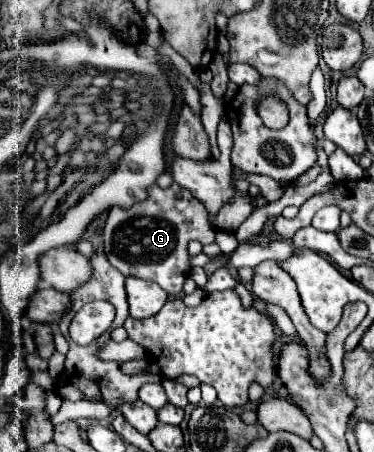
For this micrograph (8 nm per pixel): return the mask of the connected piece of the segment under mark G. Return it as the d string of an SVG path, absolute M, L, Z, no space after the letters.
M173 184L169 188L153 186L149 198L129 210L111 208L103 228L103 250L113 268L123 276L157 282L169 296L179 296L189 274L187 244L191 240L213 242L215 228L205 206L189 190Z

